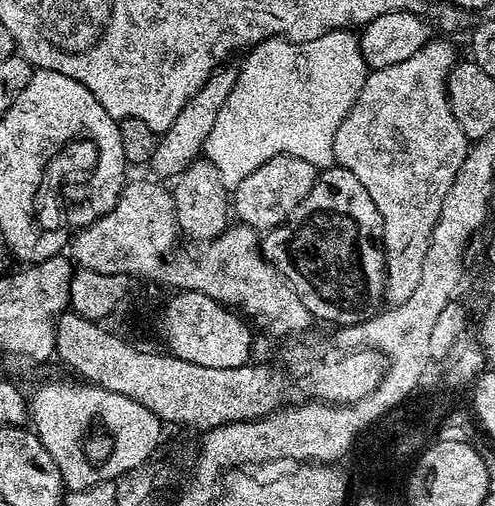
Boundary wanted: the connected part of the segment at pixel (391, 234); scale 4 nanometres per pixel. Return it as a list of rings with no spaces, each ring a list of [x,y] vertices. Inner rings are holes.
[[[432,40],[421,52],[409,56],[409,60],[401,60],[401,64],[393,64],[393,68],[371,70],[361,96],[345,116],[341,128],[337,128],[335,161],[365,184],[365,192],[373,196],[373,204],[377,204],[383,221],[383,265],[387,271],[383,297],[391,306],[405,304],[421,281],[421,264],[425,264],[429,236],[437,224],[441,204],[445,204],[445,192],[449,192],[469,149],[469,140],[461,132],[461,124],[457,124],[457,116],[453,116],[447,99],[447,78],[456,61],[457,55],[449,43]]]

